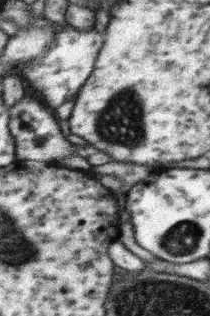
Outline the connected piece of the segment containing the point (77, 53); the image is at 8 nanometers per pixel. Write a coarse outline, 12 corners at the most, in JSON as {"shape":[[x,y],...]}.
{"shape":[[50,21],[55,43],[24,63],[47,107],[78,95],[104,34]]}

